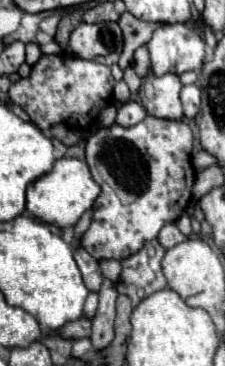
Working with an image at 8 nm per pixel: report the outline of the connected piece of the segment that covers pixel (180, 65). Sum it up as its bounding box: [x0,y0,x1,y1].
[148,24,206,76]

